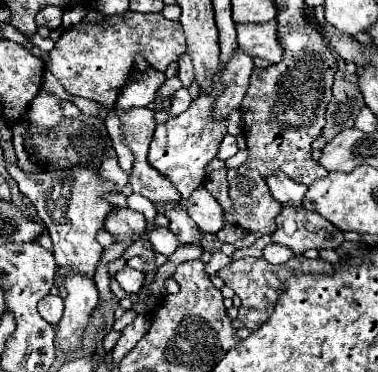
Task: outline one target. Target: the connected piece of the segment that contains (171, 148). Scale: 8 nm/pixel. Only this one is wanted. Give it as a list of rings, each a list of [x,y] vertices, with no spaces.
[[[221,72],[213,78],[213,92],[211,94],[199,94],[197,100],[191,102],[189,110],[179,114],[177,118],[169,118],[165,124],[159,124],[155,128],[151,146],[149,146],[149,164],[157,168],[163,176],[167,176],[173,186],[179,190],[181,198],[189,198],[195,188],[199,188],[205,180],[205,166],[215,158],[217,148],[223,140],[225,124],[227,120],[211,120],[211,106],[221,90]]]

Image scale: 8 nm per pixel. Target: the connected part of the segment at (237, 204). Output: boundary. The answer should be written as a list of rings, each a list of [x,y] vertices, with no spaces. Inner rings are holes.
[[[249,170],[247,176],[237,176],[229,184],[229,196],[233,200],[233,208],[225,210],[225,226],[217,232],[217,238],[221,242],[233,244],[235,248],[247,248],[247,246],[255,244],[257,238],[261,238],[265,234],[273,234],[275,218],[283,206],[271,196],[271,192],[265,184],[265,178],[261,174],[257,174],[255,170]]]

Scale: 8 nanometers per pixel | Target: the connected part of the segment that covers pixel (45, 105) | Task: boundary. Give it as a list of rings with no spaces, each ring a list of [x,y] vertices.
[[[39,92],[39,96],[31,102],[29,120],[33,124],[37,124],[39,128],[49,128],[49,126],[55,126],[61,118],[63,118],[63,114],[59,108],[59,98]]]

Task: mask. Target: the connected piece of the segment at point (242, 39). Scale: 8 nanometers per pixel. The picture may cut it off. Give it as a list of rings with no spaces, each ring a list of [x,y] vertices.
[[[277,20],[267,24],[237,24],[237,42],[239,48],[249,56],[259,56],[277,64],[283,60],[283,48],[277,38]]]

